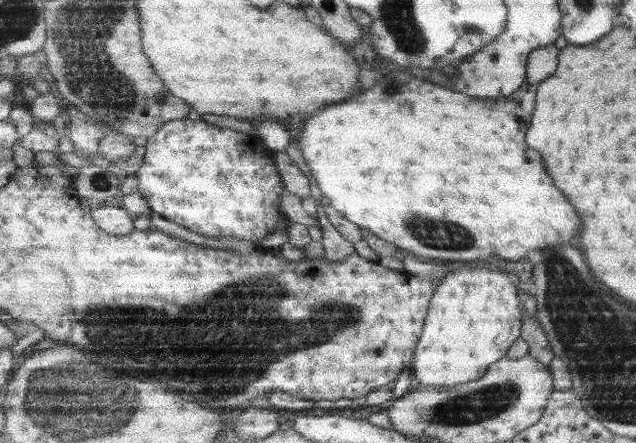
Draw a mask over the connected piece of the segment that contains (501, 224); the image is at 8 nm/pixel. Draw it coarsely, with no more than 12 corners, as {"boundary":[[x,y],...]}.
{"boundary":[[387,70],[296,144],[332,205],[448,261],[570,241],[532,113]]}

